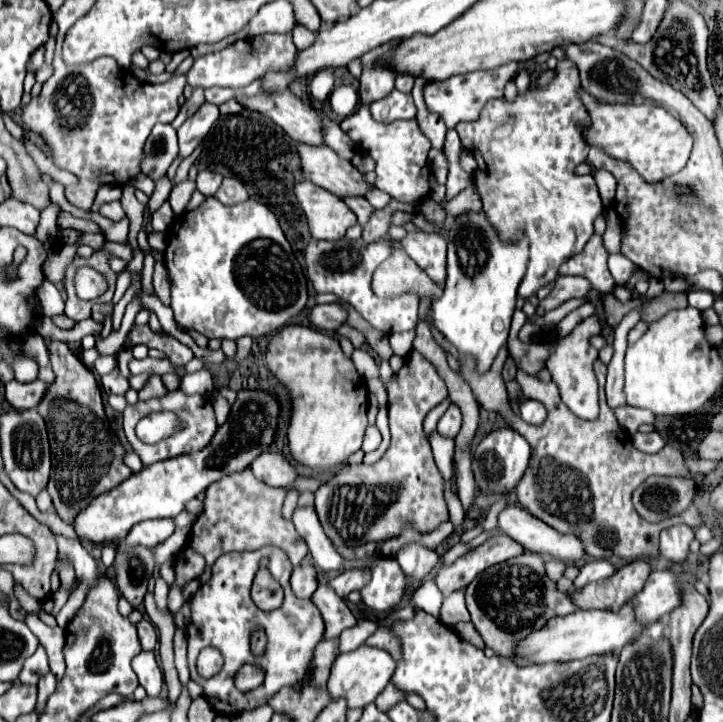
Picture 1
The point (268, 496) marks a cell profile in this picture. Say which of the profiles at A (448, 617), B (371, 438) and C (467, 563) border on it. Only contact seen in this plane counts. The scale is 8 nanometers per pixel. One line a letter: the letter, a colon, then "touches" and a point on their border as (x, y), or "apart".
A: apart
B: apart
C: apart

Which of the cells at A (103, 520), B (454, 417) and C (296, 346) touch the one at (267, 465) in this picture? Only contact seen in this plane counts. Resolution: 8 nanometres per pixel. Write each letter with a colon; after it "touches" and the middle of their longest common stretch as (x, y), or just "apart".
A: touches (257, 457)
B: apart
C: touches (293, 462)

